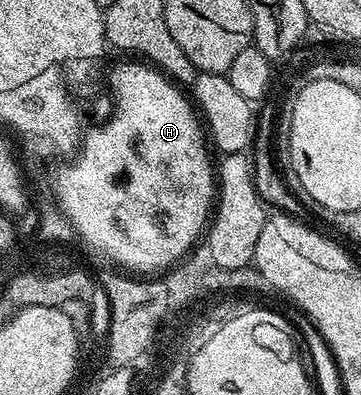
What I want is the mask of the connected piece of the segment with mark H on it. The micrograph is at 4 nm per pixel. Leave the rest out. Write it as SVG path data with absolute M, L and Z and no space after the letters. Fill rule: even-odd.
M132 61L116 67L114 65L107 76L108 86L115 90L117 96L115 128L141 126L137 158L129 164L127 180L121 184L123 190L117 188L117 182L107 178L107 172L99 172L107 164L107 142L111 140L109 128L89 136L89 149L85 150L85 158L79 166L69 168L61 176L55 198L69 221L79 226L79 238L83 242L91 240L91 243L103 248L111 256L131 266L149 268L156 273L178 263L200 239L215 200L215 168L205 144L207 138L204 129L190 99L186 99L180 92L182 89L158 69L143 62Z

